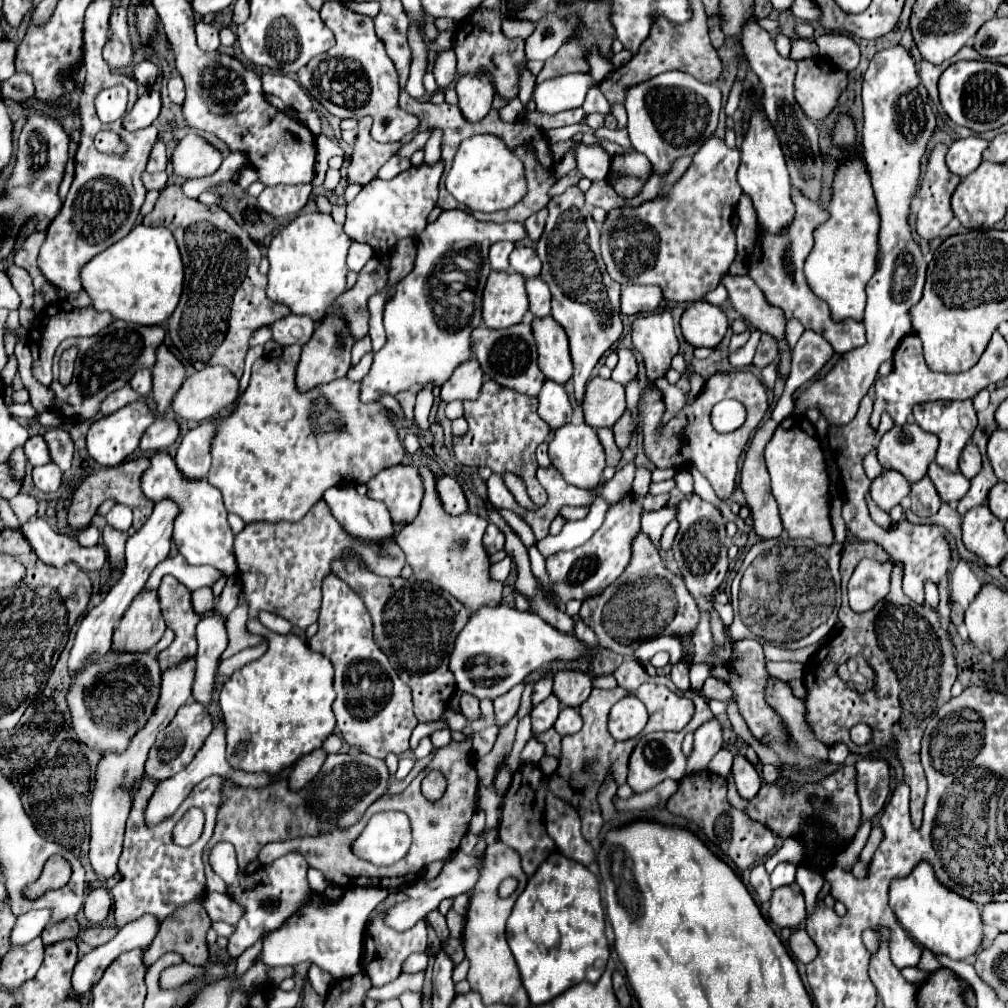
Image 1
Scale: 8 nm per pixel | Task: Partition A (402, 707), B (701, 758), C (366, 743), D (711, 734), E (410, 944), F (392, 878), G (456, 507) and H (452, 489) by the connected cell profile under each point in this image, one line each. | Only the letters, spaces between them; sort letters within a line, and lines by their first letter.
A C
B D
E
F
G H

